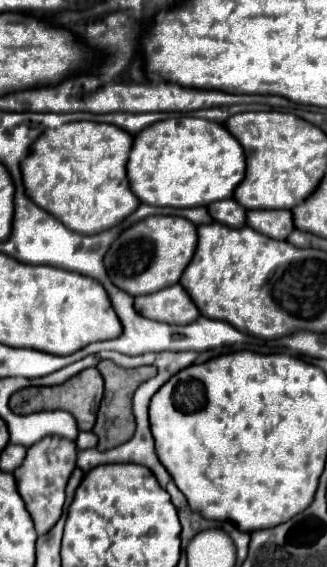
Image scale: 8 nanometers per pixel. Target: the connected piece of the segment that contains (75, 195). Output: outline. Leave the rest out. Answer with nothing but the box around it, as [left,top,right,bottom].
[21,122,139,234]

